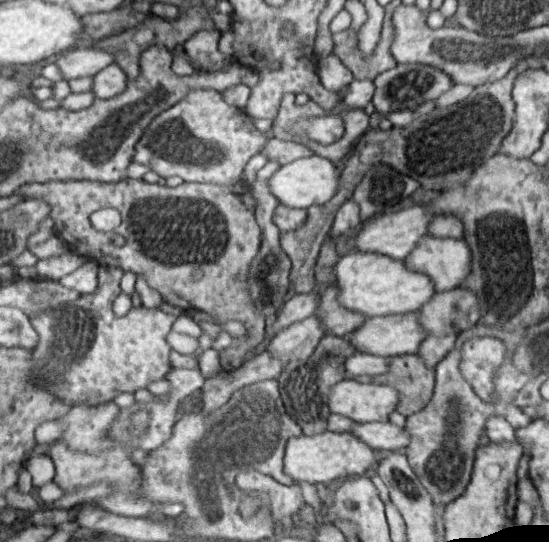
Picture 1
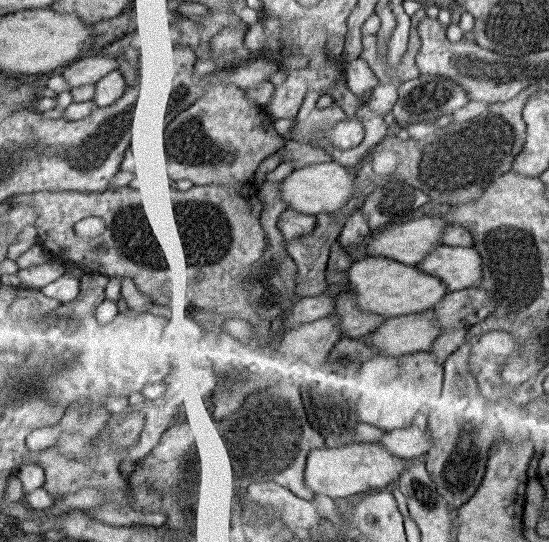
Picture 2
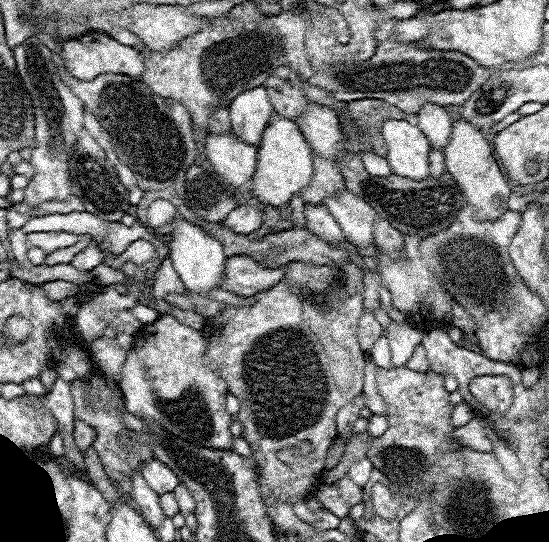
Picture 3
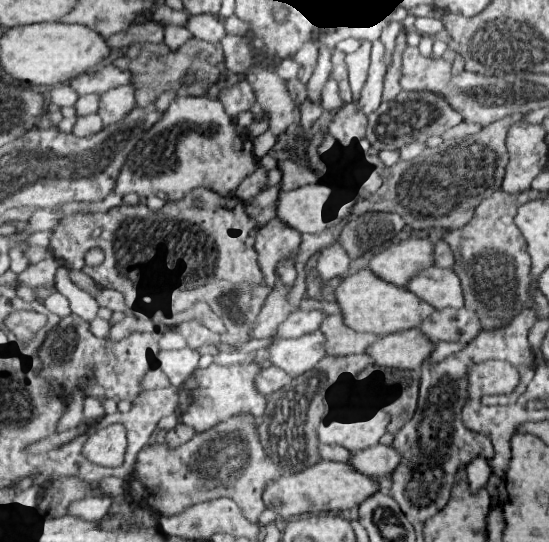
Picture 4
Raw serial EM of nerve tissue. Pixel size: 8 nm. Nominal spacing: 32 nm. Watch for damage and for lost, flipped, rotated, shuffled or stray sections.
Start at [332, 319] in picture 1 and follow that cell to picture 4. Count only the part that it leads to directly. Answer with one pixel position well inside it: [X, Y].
[340, 341]

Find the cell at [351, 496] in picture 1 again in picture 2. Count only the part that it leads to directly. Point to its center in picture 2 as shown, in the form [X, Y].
[377, 519]

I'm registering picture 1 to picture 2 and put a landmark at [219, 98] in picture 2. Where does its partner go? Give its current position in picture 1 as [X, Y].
[199, 100]

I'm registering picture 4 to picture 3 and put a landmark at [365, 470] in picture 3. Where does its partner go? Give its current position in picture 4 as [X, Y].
[60, 309]

